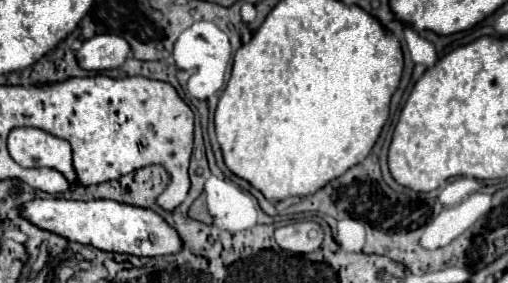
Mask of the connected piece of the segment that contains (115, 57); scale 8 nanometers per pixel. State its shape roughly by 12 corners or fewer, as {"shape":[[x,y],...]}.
{"shape":[[103,33],[87,39],[77,61],[87,71],[117,69],[131,47]]}

